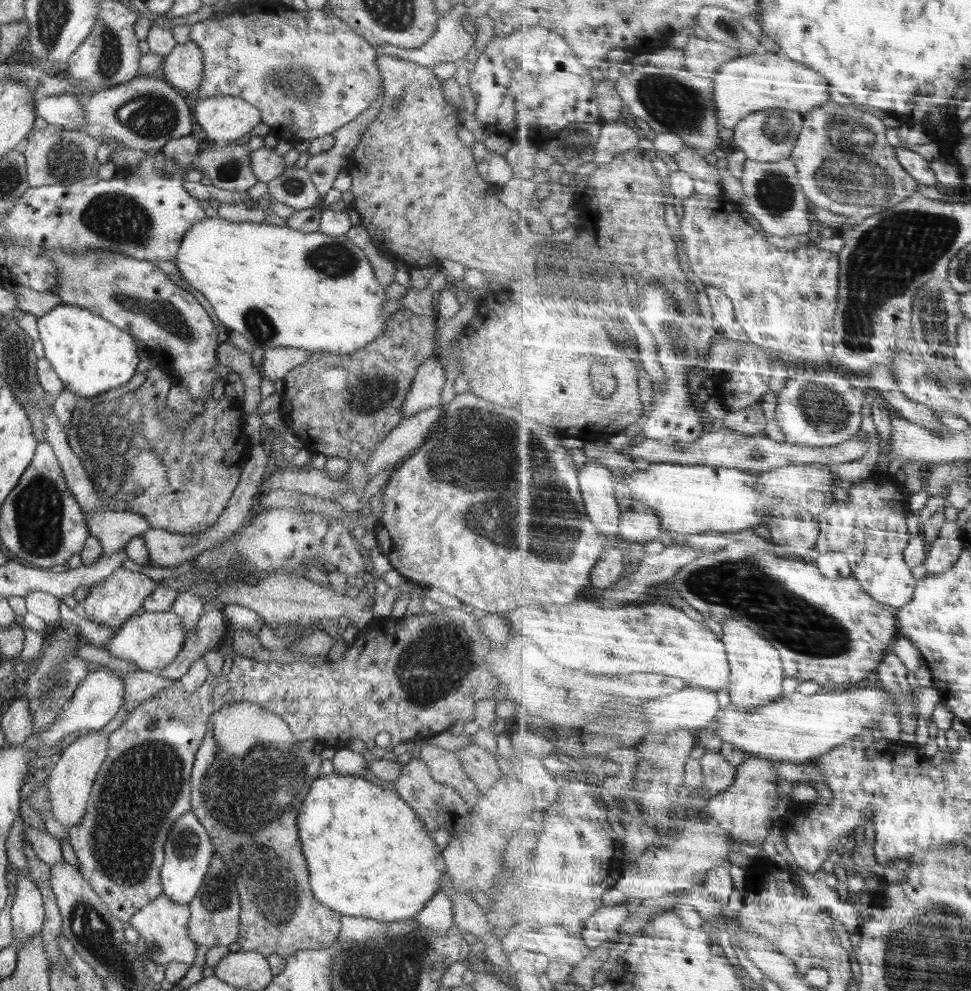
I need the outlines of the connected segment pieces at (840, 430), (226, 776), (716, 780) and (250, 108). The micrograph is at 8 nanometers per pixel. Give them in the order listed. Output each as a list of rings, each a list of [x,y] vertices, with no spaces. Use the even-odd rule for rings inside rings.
[[[798,368],[796,378],[788,378],[786,387],[778,396],[777,421],[792,444],[810,447],[835,447],[843,442],[855,439],[862,431],[864,414],[862,408],[866,402],[866,392],[862,385],[852,388],[846,380],[846,373],[826,372],[810,368]]]
[[[246,701],[241,703],[242,712],[250,712],[254,716],[254,754],[244,754],[242,758],[226,754],[222,746],[218,746],[212,728],[207,726],[206,734],[196,751],[192,769],[191,812],[197,816],[201,826],[208,830],[207,834],[216,844],[222,858],[232,860],[230,866],[236,870],[241,907],[237,942],[241,950],[256,951],[265,957],[277,954],[287,959],[299,950],[328,949],[340,934],[341,915],[324,907],[312,893],[308,861],[302,853],[296,823],[296,813],[307,798],[312,782],[320,777],[319,770],[323,757],[302,747],[290,732],[289,726],[277,714],[258,704]]]
[[[708,751],[701,758],[707,786],[713,796],[727,792],[736,783],[739,766],[734,766],[719,752]]]
[[[234,96],[198,99],[194,114],[203,128],[203,139],[209,143],[243,140],[261,121],[256,106]]]

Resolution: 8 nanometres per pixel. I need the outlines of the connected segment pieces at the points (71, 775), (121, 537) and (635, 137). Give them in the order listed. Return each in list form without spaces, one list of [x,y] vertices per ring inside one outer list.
[[[102,729],[76,735],[63,745],[60,759],[52,765],[52,773],[47,778],[48,801],[51,805],[51,812],[54,818],[56,818],[59,824],[63,825],[66,830],[80,825],[84,814],[87,812],[97,773],[108,756],[108,735],[109,734]]]
[[[94,510],[84,512],[89,535],[96,535],[102,543],[102,555],[110,555],[125,547],[130,538],[141,536],[150,528],[148,519],[132,511]]]
[[[626,120],[603,121],[602,138],[596,146],[594,161],[597,164],[611,163],[618,155],[638,149],[642,136],[630,128]]]

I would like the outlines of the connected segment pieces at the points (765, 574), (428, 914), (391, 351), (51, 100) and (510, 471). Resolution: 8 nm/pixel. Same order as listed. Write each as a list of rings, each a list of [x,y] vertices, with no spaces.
[[[741,536],[722,551],[696,558],[684,566],[675,578],[654,588],[651,598],[672,605],[672,590],[676,590],[686,602],[690,602],[705,617],[715,619],[722,627],[726,620],[742,620],[776,646],[789,676],[799,681],[815,680],[828,691],[848,690],[877,671],[900,635],[898,614],[877,601],[854,575],[834,581],[820,571],[816,562],[805,558],[780,558],[768,546],[756,546],[752,540],[754,538]]]
[[[438,890],[436,895],[414,917],[420,928],[428,928],[432,932],[440,932],[440,936],[446,934],[446,930],[454,924],[454,904],[449,899],[446,891]]]
[[[401,309],[389,317],[383,336],[367,344],[365,348],[348,355],[333,353],[312,353],[306,364],[296,366],[283,378],[284,390],[281,394],[279,411],[286,427],[290,427],[303,443],[303,448],[311,453],[326,457],[338,456],[348,460],[366,463],[376,446],[403,420],[402,404],[412,386],[418,368],[438,350],[438,319],[421,316],[410,310]]]
[[[72,95],[34,96],[36,116],[41,116],[48,124],[76,130],[86,116],[82,116],[82,104]]]
[[[472,392],[456,394],[454,399],[442,411],[440,419],[432,426],[430,437],[426,443],[420,446],[410,456],[395,466],[388,482],[382,488],[384,498],[384,511],[375,524],[375,536],[377,547],[384,556],[388,557],[394,570],[419,586],[436,586],[452,596],[459,598],[466,609],[472,610],[478,615],[487,613],[500,614],[503,611],[534,604],[550,606],[550,604],[572,604],[578,602],[580,594],[586,586],[592,585],[592,576],[600,560],[606,556],[610,546],[620,546],[628,562],[640,566],[649,557],[645,543],[639,543],[625,539],[624,537],[605,535],[599,531],[593,520],[588,517],[587,504],[583,495],[583,488],[579,479],[580,468],[574,460],[574,456],[568,448],[562,446],[562,442],[556,438],[560,434],[550,434],[548,430],[554,430],[547,420],[538,413],[530,413],[530,418],[536,420],[516,420],[526,418],[526,413],[511,413],[506,418],[506,412],[500,405],[488,402]]]

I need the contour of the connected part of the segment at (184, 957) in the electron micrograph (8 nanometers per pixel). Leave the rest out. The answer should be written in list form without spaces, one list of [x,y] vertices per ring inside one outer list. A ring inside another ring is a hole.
[[[162,894],[157,900],[136,912],[127,925],[137,930],[141,938],[141,950],[145,960],[156,964],[167,965],[169,962],[194,964],[198,945],[188,937],[190,910],[186,905],[175,904]]]

